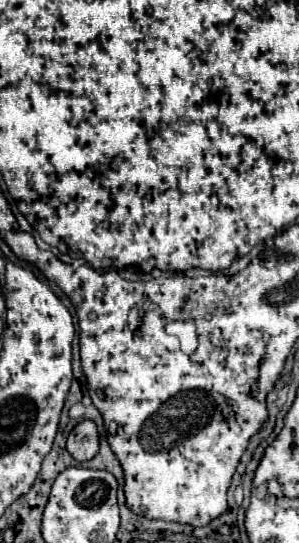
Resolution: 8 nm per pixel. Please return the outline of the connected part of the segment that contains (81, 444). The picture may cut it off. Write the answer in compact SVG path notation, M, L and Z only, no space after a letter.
M81 421L67 437L67 451L77 461L93 459L99 451L99 431L93 421Z

